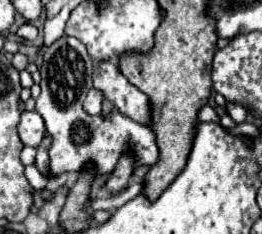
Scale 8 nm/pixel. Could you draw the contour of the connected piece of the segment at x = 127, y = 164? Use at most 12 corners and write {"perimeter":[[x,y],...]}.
{"perimeter":[[121,157],[105,187],[109,191],[125,189],[133,159]]}

